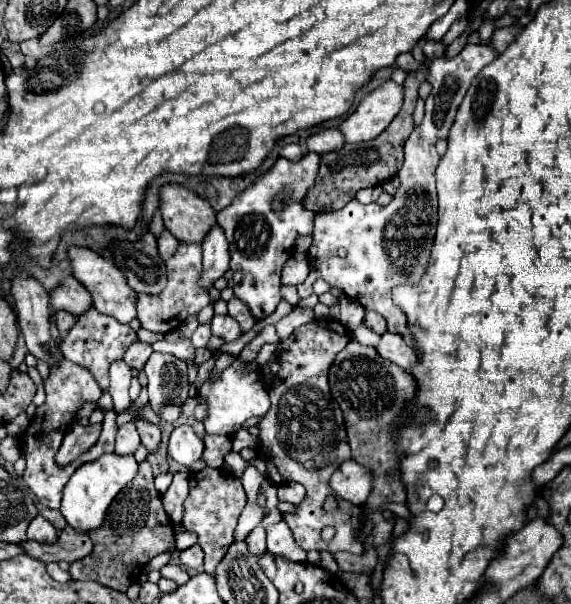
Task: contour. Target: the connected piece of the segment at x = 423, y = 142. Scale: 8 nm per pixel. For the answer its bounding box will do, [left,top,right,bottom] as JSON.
[297,45,497,353]

